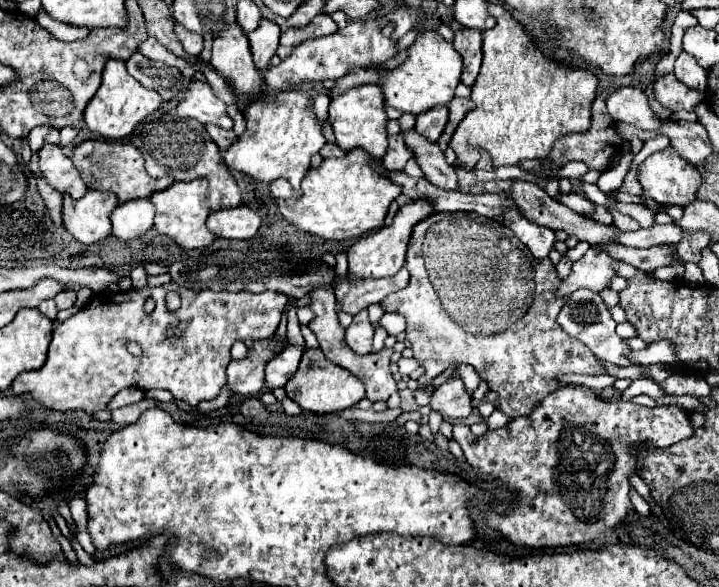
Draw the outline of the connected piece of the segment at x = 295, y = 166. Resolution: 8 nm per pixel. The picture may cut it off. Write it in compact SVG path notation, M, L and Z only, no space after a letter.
M289 89L281 93L273 93L275 103L251 101L243 111L247 129L245 133L225 151L223 163L235 171L241 171L259 181L277 181L287 179L291 187L301 193L299 183L311 167L311 155L317 153L325 145L325 137L321 133L321 125L315 119L311 109L311 97L303 91Z

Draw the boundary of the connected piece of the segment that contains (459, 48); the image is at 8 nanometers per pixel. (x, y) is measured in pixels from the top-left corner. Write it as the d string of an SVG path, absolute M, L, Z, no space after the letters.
M459 29L455 31L453 39L455 51L463 57L463 73L461 73L461 83L471 87L479 75L481 67L481 29Z

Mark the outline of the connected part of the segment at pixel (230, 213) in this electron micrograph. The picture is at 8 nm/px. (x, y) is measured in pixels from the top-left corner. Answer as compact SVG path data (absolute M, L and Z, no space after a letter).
M239 205L227 211L215 211L207 217L207 227L213 235L225 239L251 239L261 227L259 215L247 205Z

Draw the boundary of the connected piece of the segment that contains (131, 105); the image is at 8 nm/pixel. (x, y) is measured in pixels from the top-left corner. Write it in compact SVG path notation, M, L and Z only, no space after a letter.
M109 61L103 69L101 87L97 89L97 93L83 111L83 121L91 131L107 139L123 139L135 129L137 123L141 123L147 115L155 113L161 107L161 103L163 103L161 95L157 95L153 89L147 89L137 79L133 79L127 73L123 61Z

